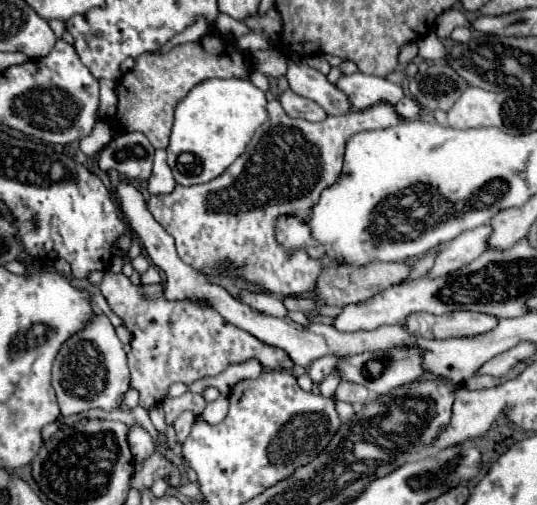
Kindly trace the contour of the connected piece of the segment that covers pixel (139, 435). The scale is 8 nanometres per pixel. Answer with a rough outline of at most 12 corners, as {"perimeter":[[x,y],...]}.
{"perimeter":[[141,425],[129,427],[129,447],[135,463],[153,451],[153,439]]}

